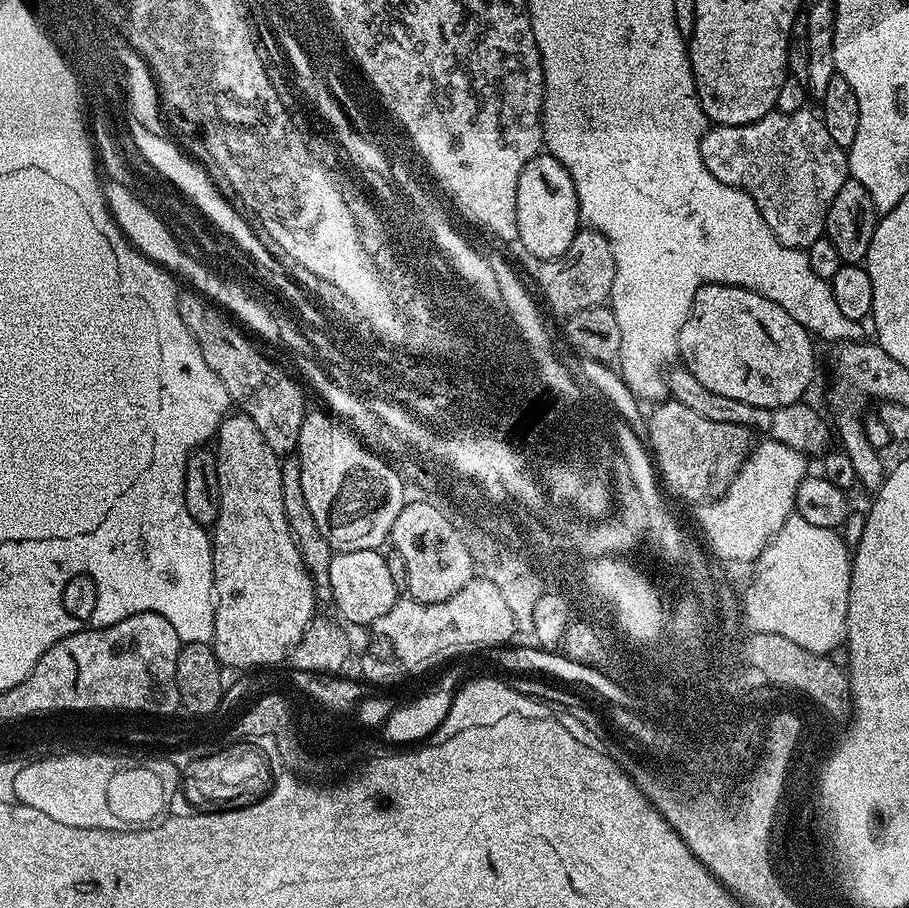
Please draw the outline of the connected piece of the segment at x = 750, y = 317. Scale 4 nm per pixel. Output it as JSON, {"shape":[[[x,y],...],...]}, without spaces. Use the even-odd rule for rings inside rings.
{"shape":[[[707,284],[696,291],[694,302],[690,306],[690,314],[686,318],[686,322],[682,322],[682,330],[678,338],[679,359],[682,361],[683,367],[692,372],[694,378],[698,378],[698,382],[702,382],[702,386],[714,390],[714,394],[722,394],[725,398],[738,398],[738,402],[750,402],[750,406],[759,408],[777,408],[778,406],[799,404],[807,397],[804,395],[807,394],[808,387],[811,386],[812,379],[816,376],[816,352],[812,349],[812,344],[814,345],[814,340],[808,335],[807,329],[798,322],[794,322],[794,318],[790,318],[790,314],[786,314],[786,310],[782,310],[782,306],[770,302],[770,298],[762,298],[762,294],[752,292],[748,288],[735,288],[729,284]]]}

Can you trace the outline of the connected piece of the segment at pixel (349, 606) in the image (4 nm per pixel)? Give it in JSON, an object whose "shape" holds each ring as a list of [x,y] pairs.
{"shape":[[[374,548],[335,553],[330,562],[326,588],[332,591],[332,600],[340,611],[339,619],[364,626],[371,626],[378,618],[386,615],[398,599],[398,589],[394,586],[394,577],[390,575],[388,557],[383,551]]]}

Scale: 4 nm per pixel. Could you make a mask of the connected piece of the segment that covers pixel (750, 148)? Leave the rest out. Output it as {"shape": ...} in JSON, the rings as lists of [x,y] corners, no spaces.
{"shape":[[[774,110],[753,124],[743,124],[742,126],[722,126],[717,124],[709,127],[703,138],[700,139],[700,153],[706,170],[710,170],[710,174],[714,174],[714,178],[718,178],[718,182],[722,182],[726,186],[741,188],[746,194],[750,194],[750,198],[754,198],[762,218],[766,218],[766,226],[770,226],[770,230],[774,230],[778,242],[782,242],[785,248],[798,248],[801,250],[806,250],[811,244],[822,239],[824,236],[824,219],[830,210],[830,202],[834,202],[834,194],[838,194],[838,190],[842,190],[842,186],[850,178],[847,151],[842,146],[838,146],[838,142],[834,142],[834,138],[830,138],[830,133],[826,130],[823,119],[815,111],[812,111],[813,113],[808,111],[801,110],[794,114],[786,114]]]}

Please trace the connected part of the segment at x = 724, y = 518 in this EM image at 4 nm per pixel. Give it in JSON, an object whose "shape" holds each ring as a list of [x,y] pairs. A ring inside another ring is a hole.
{"shape":[[[761,439],[724,495],[701,507],[704,508],[700,512],[700,528],[704,531],[702,540],[717,561],[751,565],[757,560],[774,534],[778,534],[793,515],[798,486],[810,472],[804,460],[807,460],[805,453],[777,440]]]}

